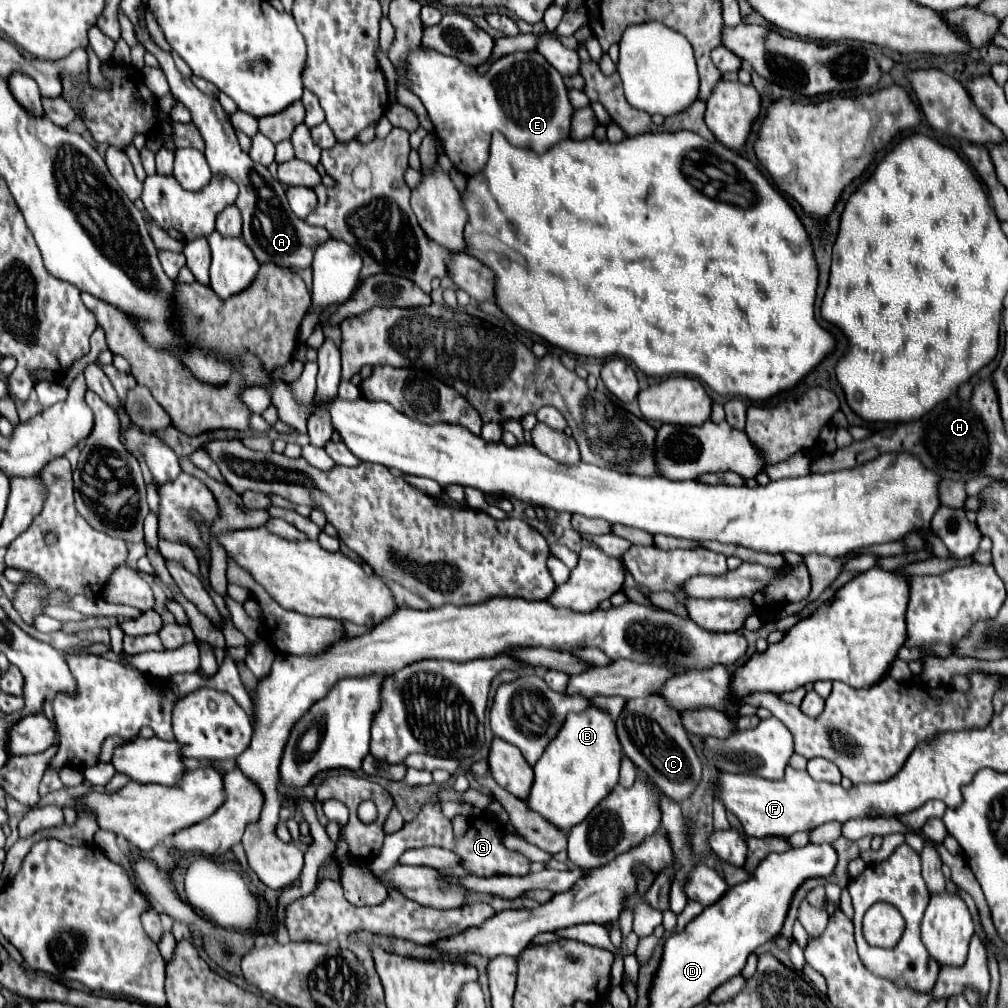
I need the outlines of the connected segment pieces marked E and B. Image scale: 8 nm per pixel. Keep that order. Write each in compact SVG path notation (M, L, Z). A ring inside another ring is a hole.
M424 47L410 51L402 61L406 79L402 79L396 69L398 85L404 85L420 97L446 155L466 177L484 169L492 131L500 131L508 143L530 147L536 153L544 153L556 141L570 135L570 117L574 109L568 101L562 75L536 51L504 55L496 59L484 75L478 75L470 65L456 61L456 57Z
M590 705L584 713L568 713L562 729L554 737L554 741L546 747L540 761L534 765L536 779L528 797L530 809L536 809L536 813L552 821L552 825L570 831L572 825L580 823L614 789L614 785L618 783L620 759L622 759L622 745L616 735L616 725L606 711Z

